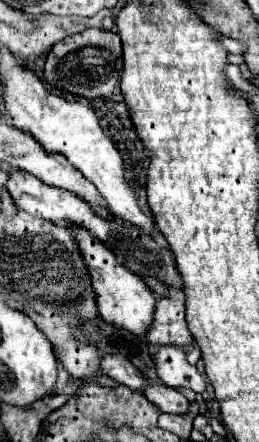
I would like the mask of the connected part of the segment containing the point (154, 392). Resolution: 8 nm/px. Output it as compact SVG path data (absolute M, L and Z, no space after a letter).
M151 384L143 394L161 412L169 412L169 414L187 414L189 412L189 400L181 392L177 392L173 388L159 386L159 384Z

